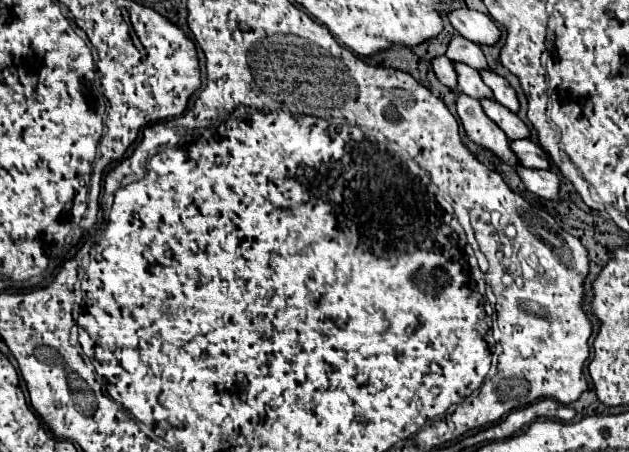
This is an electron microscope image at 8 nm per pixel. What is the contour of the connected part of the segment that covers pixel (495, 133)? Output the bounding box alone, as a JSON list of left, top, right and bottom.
[457,94,519,168]

